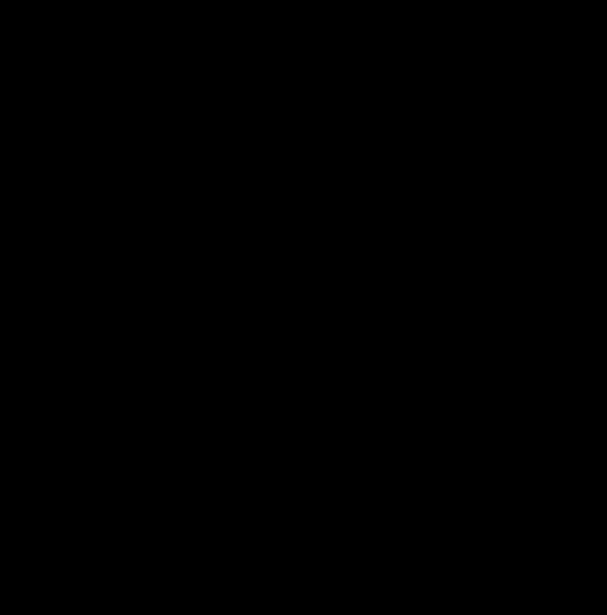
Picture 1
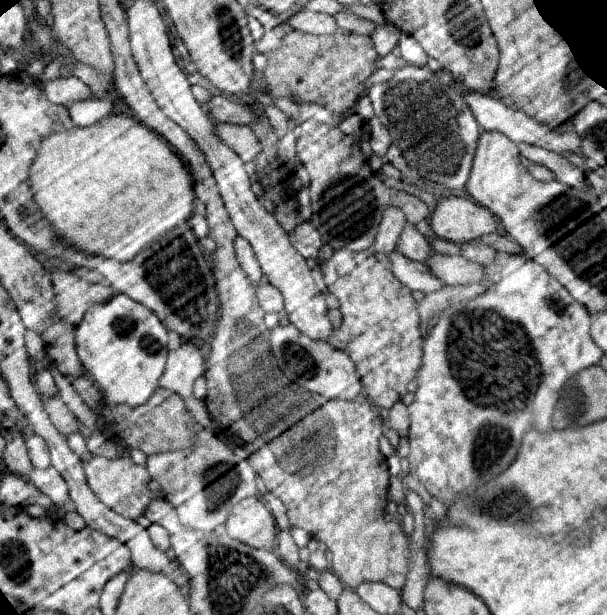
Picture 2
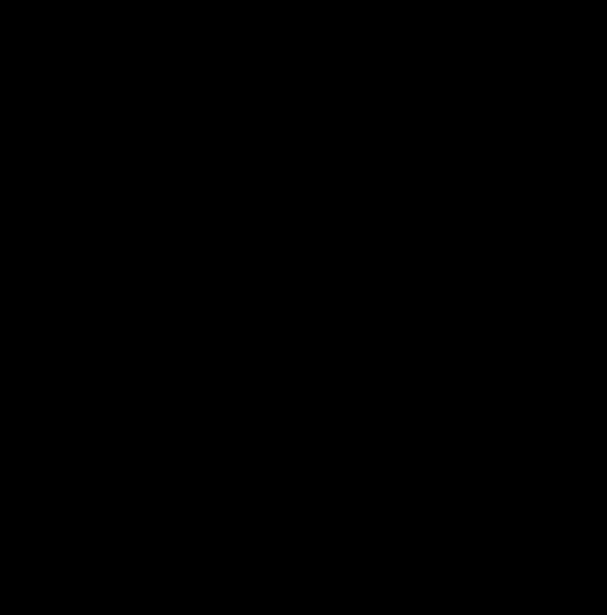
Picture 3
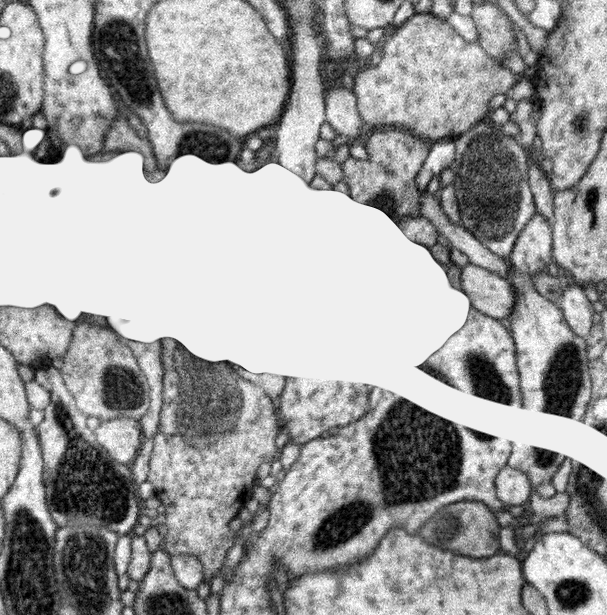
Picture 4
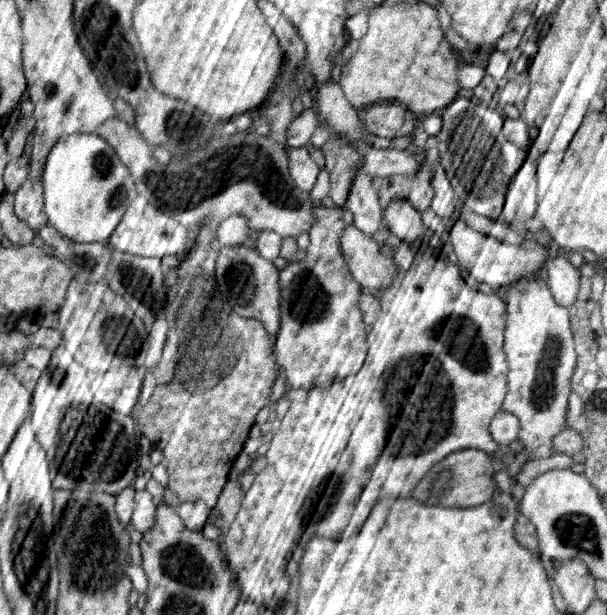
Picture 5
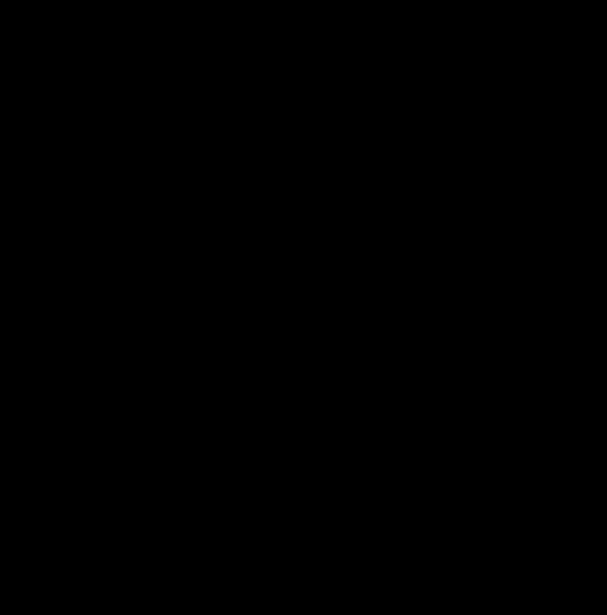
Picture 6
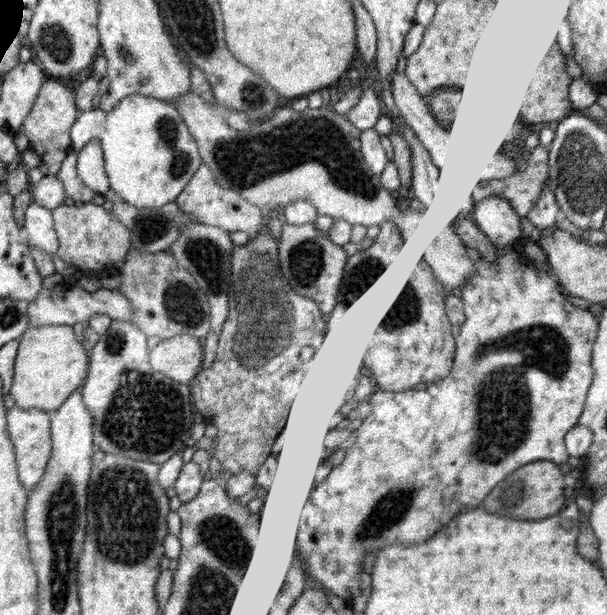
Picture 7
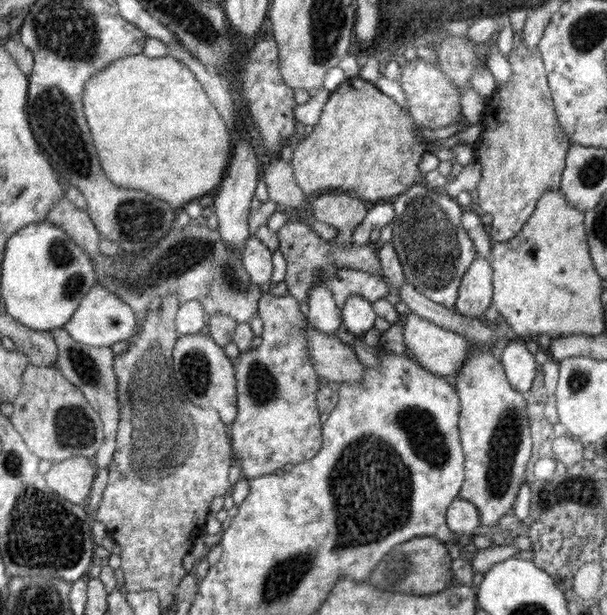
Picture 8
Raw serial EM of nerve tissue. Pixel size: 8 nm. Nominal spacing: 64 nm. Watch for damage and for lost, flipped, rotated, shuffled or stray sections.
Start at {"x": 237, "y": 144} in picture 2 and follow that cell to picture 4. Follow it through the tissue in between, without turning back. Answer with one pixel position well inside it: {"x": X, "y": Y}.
{"x": 341, "y": 113}

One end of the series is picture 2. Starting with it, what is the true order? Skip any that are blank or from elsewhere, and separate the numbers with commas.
2, 4, 8, 5, 7

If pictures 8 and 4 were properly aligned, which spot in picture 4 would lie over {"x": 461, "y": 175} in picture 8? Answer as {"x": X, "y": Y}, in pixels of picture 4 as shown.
{"x": 524, "y": 114}

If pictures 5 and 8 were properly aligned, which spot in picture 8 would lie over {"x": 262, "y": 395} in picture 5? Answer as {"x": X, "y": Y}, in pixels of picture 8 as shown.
{"x": 216, "y": 483}

